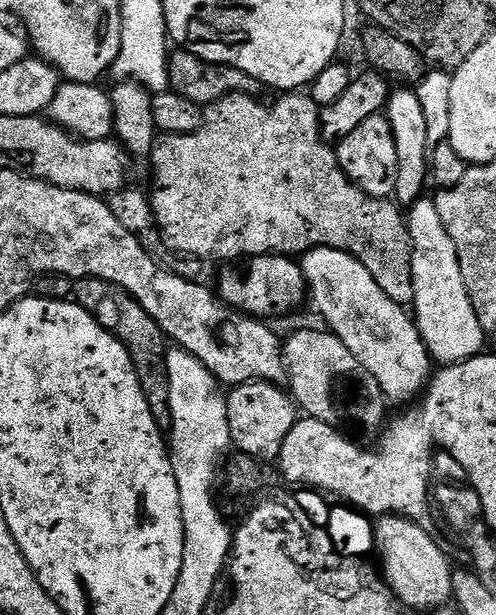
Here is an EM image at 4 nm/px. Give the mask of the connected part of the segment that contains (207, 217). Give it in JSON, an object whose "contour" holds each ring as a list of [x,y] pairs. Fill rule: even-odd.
{"contour":[[[285,93],[278,99],[281,100],[268,107],[267,104],[260,103],[260,98],[257,95],[228,95],[217,103],[208,104],[201,121],[201,127],[195,133],[165,135],[154,142],[151,152],[151,160],[153,159],[153,191],[151,190],[151,198],[161,238],[164,239],[170,251],[175,251],[179,255],[194,255],[206,261],[212,261],[212,259],[241,259],[244,255],[249,255],[248,257],[259,255],[293,257],[298,253],[309,251],[313,247],[339,249],[358,258],[371,272],[371,275],[375,277],[375,281],[379,283],[383,292],[387,293],[388,297],[391,297],[393,301],[402,305],[412,304],[415,297],[415,285],[411,273],[413,246],[409,236],[409,224],[403,211],[400,211],[402,208],[392,198],[376,199],[365,193],[363,189],[359,189],[359,185],[351,182],[337,160],[336,150],[330,146],[322,132],[321,108],[313,100],[312,94]]]}

